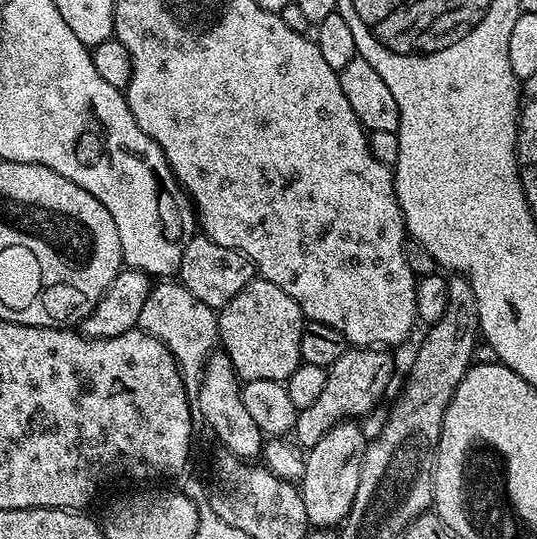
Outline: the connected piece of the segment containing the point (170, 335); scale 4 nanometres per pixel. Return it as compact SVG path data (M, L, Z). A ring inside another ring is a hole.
M161 281L154 284L143 303L138 328L155 336L167 345L169 352L175 357L185 389L191 395L200 387L200 379L205 370L205 363L216 348L217 316L214 308L204 305L194 294L191 294L177 281Z

